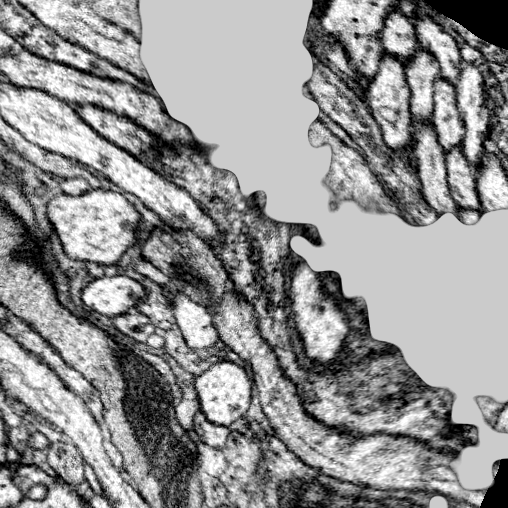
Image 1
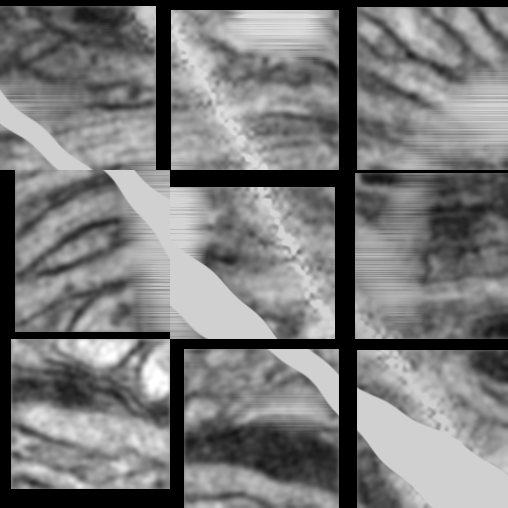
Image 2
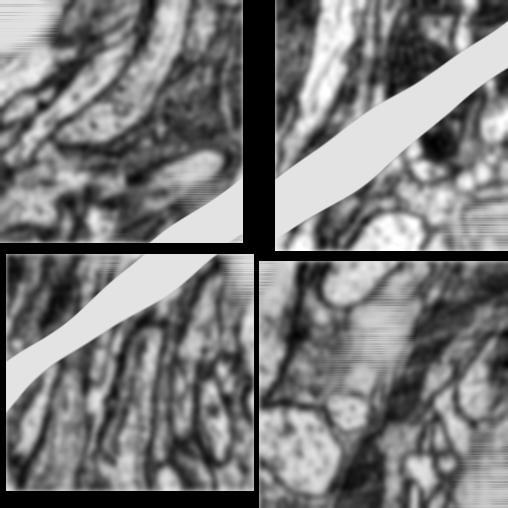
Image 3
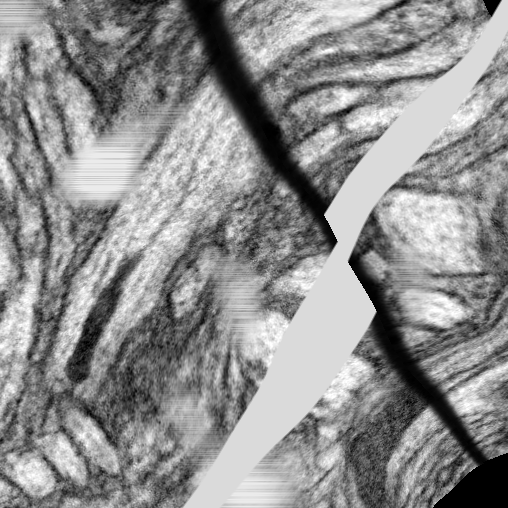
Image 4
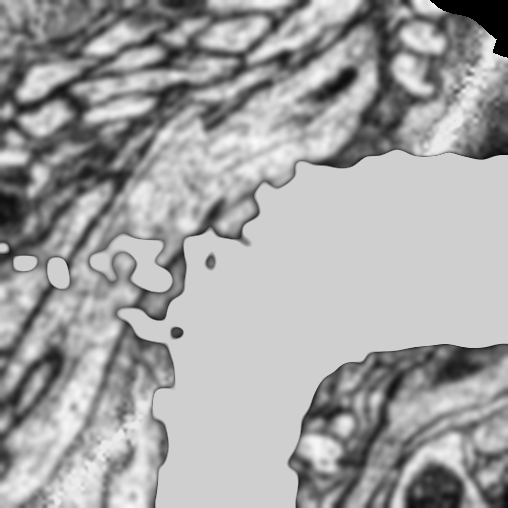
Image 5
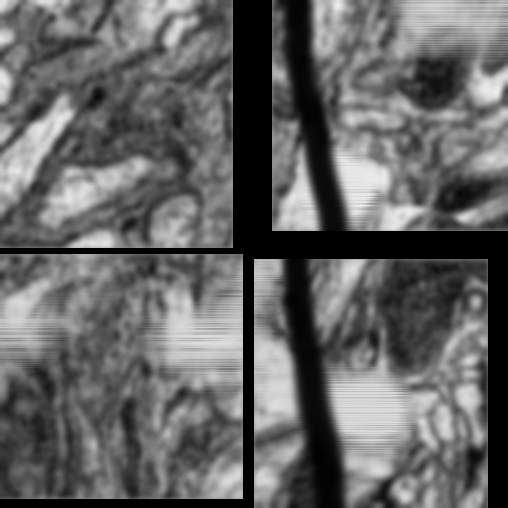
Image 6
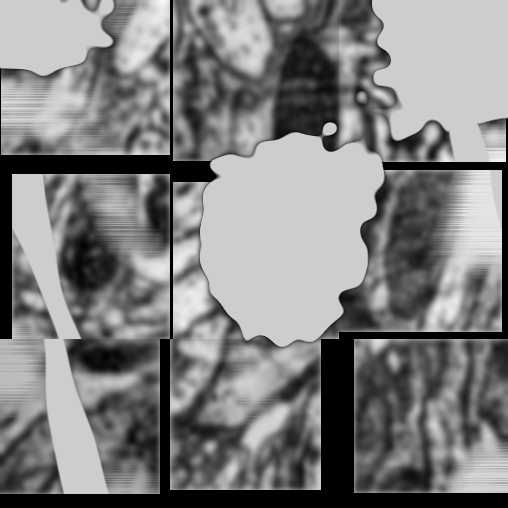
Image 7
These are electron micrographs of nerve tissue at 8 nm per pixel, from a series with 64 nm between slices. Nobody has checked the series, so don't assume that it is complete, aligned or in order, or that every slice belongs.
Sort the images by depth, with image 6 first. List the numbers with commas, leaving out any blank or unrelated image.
6, 7, 3, 2, 1, 4, 5

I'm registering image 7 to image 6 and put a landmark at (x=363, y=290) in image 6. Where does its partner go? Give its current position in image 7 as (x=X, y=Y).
(x=101, y=421)

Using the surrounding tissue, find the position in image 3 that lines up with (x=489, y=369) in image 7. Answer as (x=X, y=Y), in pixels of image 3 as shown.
(x=170, y=415)

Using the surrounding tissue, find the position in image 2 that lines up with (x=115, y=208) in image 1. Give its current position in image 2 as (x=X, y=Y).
(x=99, y=314)

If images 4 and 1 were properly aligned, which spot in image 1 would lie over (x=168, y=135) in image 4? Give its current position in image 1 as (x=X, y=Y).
(x=322, y=129)

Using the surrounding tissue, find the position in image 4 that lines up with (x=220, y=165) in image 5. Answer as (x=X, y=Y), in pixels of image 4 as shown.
(x=156, y=221)

